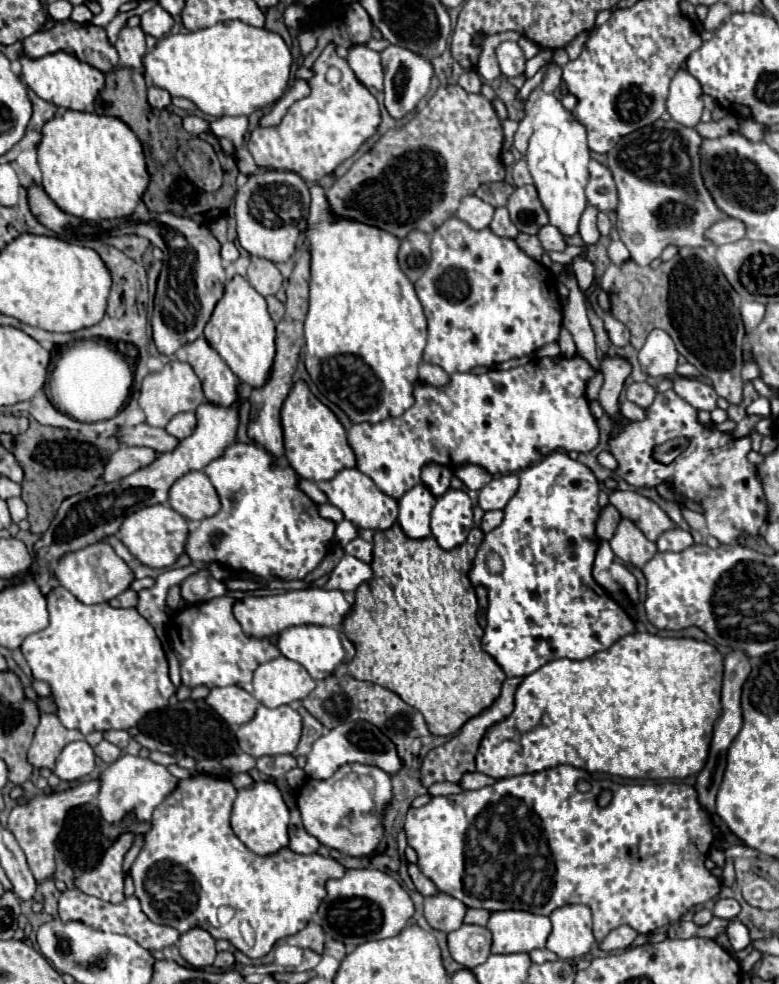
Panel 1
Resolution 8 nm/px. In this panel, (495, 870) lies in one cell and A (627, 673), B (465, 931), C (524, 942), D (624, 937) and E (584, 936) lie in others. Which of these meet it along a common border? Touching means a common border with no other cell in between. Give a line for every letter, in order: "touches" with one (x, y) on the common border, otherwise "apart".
A: touches (545, 769)
B: apart
C: touches (521, 910)
D: touches (618, 927)
E: touches (590, 913)

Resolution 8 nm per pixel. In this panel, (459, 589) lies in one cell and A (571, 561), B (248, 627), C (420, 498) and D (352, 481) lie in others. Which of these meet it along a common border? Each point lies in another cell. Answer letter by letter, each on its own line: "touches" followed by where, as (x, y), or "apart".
A: touches (490, 655)
B: touches (347, 613)
C: touches (408, 535)
D: touches (385, 529)

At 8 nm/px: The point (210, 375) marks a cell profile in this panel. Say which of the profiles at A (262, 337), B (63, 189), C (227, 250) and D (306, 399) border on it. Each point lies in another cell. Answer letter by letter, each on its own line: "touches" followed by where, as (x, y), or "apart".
A: touches (222, 359)
B: apart
C: apart
D: apart

